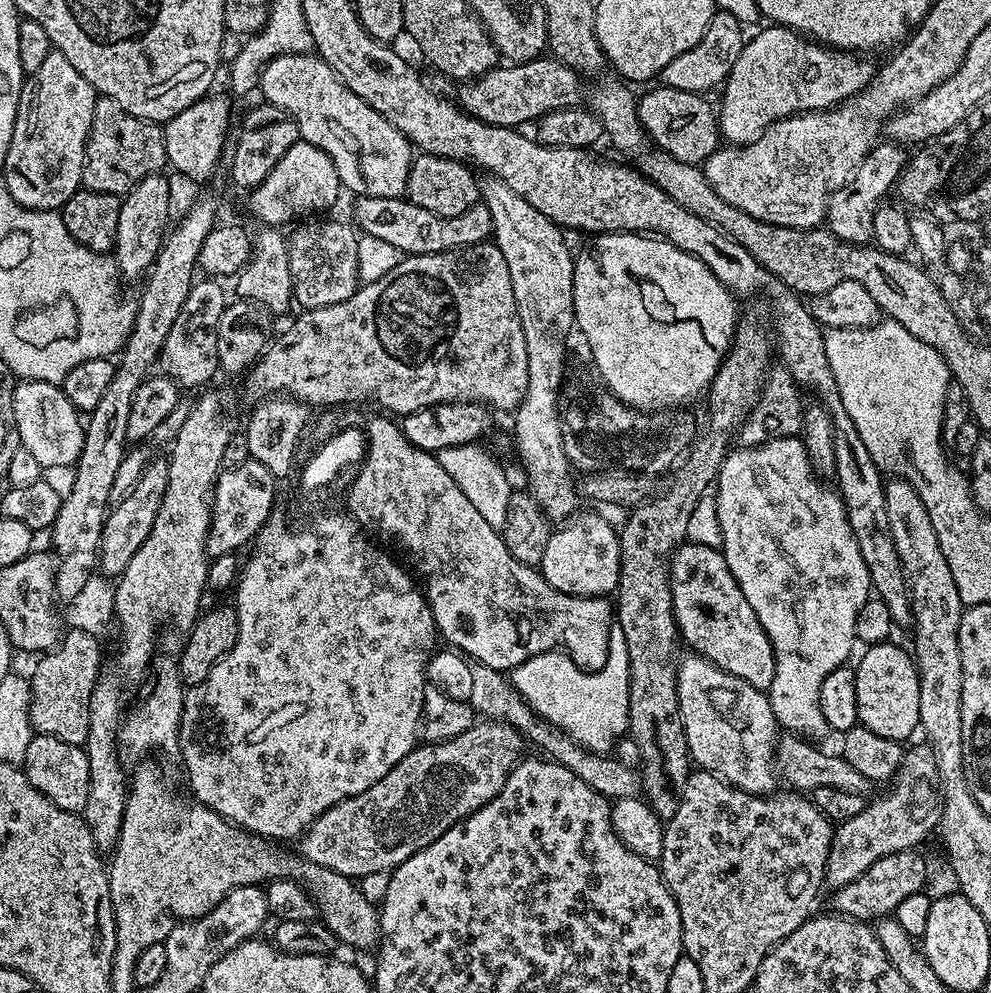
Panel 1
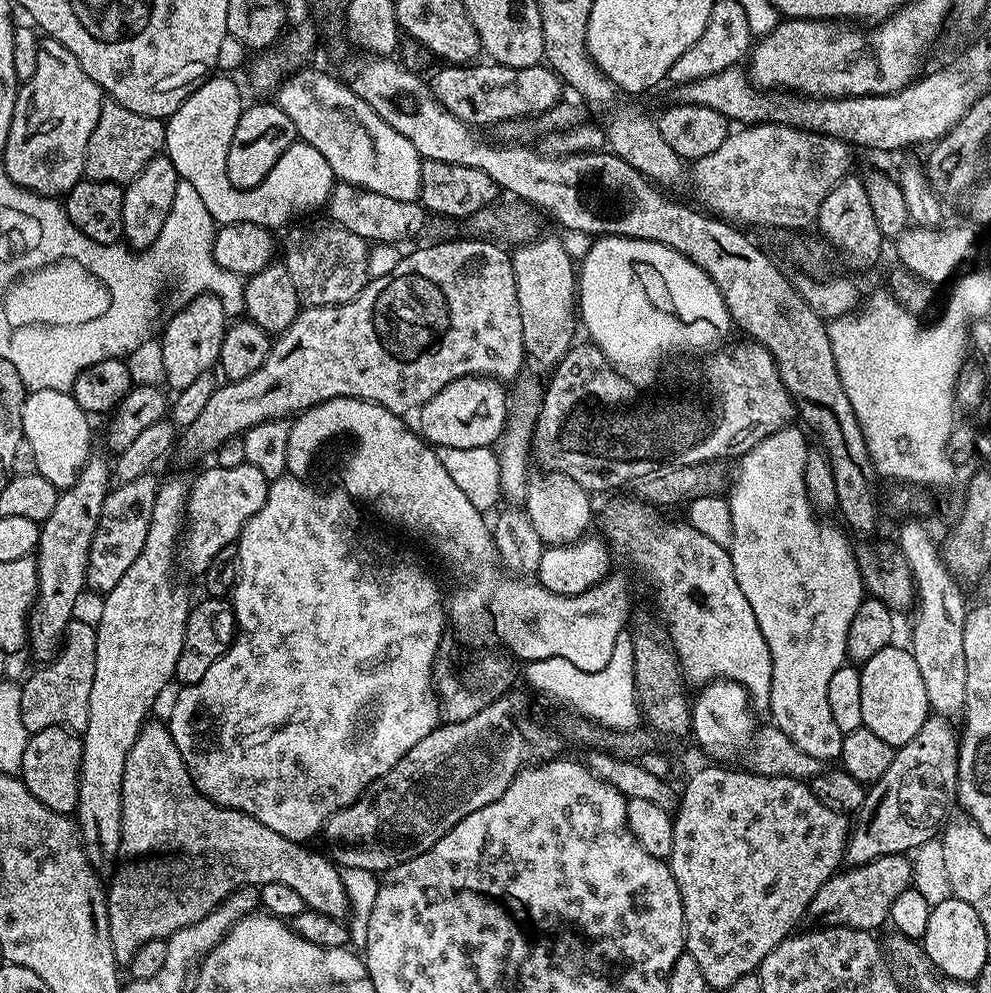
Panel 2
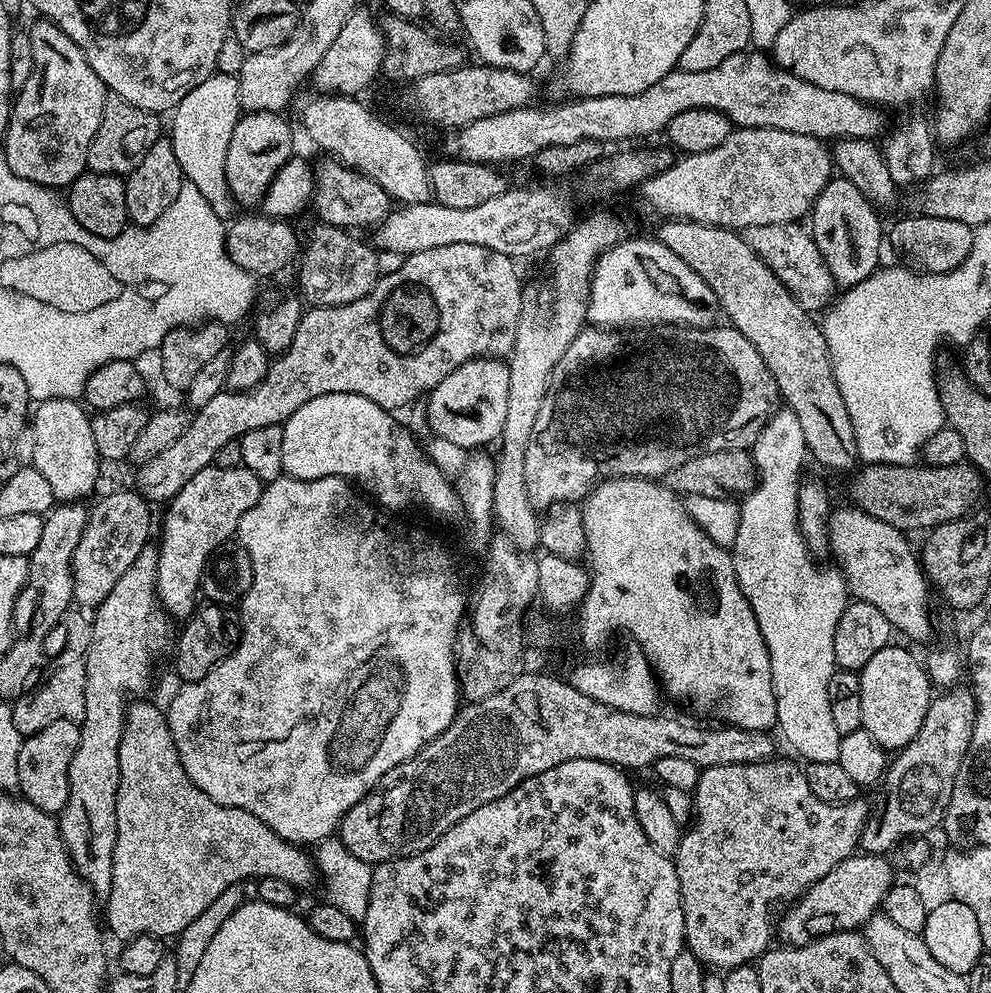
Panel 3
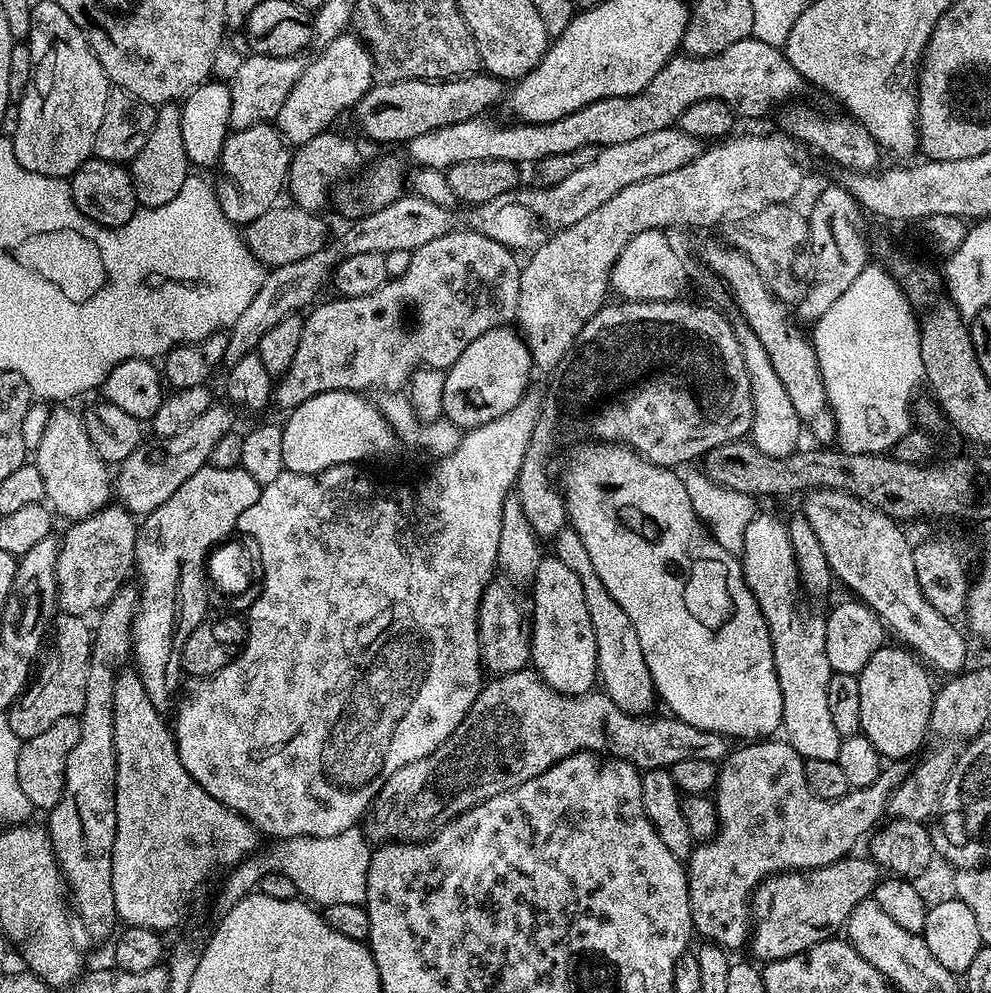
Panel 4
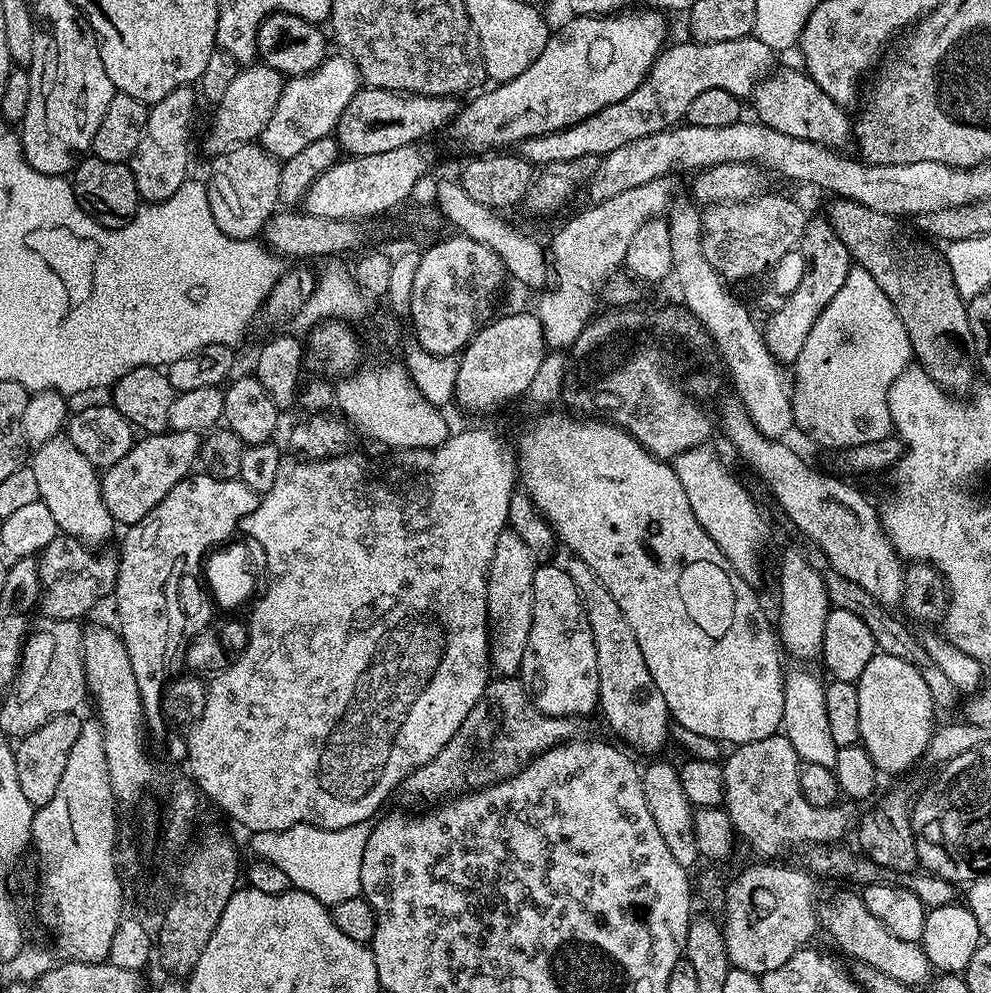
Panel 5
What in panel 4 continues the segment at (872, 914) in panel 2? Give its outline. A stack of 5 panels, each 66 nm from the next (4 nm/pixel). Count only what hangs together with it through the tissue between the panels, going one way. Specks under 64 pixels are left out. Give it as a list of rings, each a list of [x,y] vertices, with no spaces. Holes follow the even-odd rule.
[[[852,854],[826,868],[809,868],[765,880],[750,897],[750,948],[752,944],[752,952],[757,956],[755,959],[760,962],[781,960],[810,950],[810,946],[818,942],[833,939],[839,933],[836,931],[839,928],[841,931],[847,925],[850,914],[858,905],[875,893],[881,879],[882,869],[879,864],[871,858],[859,860],[856,854]]]

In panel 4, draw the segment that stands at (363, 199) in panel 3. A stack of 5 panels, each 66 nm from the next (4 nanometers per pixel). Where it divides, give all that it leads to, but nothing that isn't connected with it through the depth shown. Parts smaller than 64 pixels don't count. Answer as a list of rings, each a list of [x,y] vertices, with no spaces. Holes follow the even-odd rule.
[[[336,130],[319,132],[310,138],[310,142],[299,145],[292,152],[292,161],[288,167],[286,192],[292,195],[291,203],[307,212],[319,213],[324,203],[329,203],[330,193],[341,182],[347,181],[352,171],[355,173],[361,167],[360,152],[344,136],[339,136]]]

